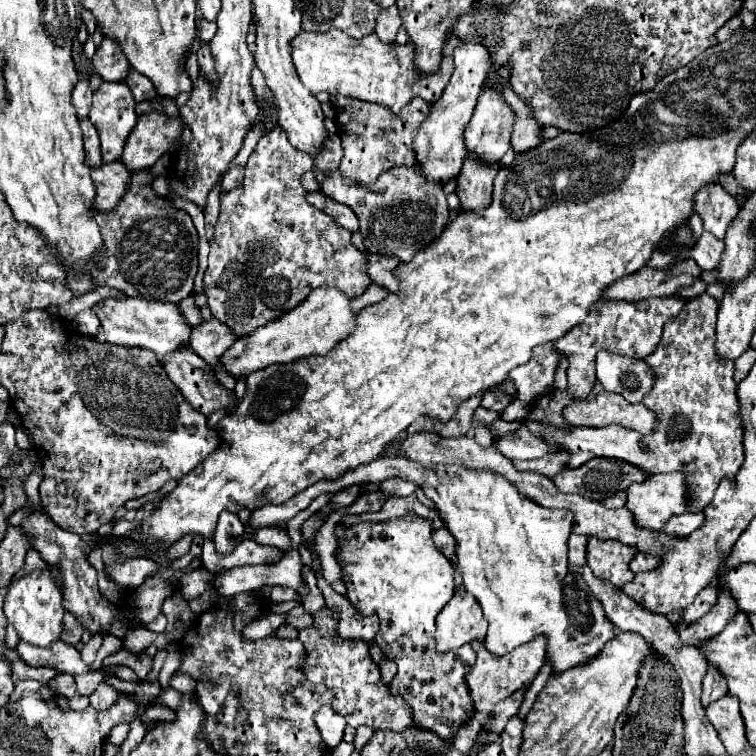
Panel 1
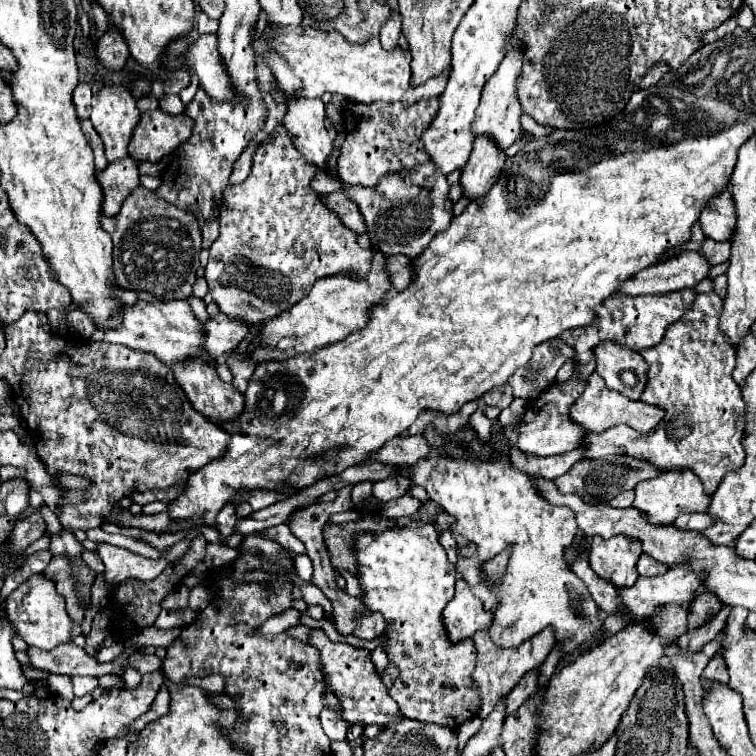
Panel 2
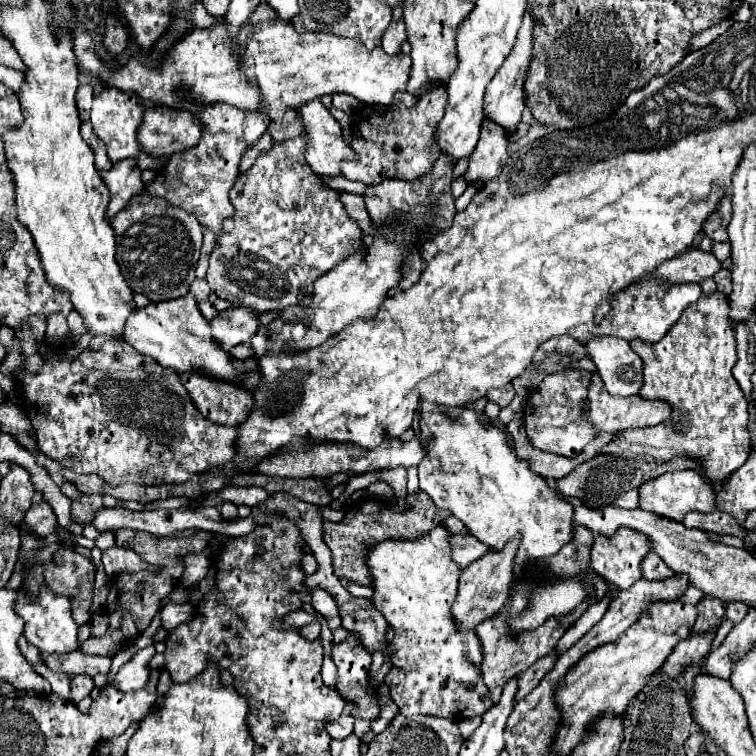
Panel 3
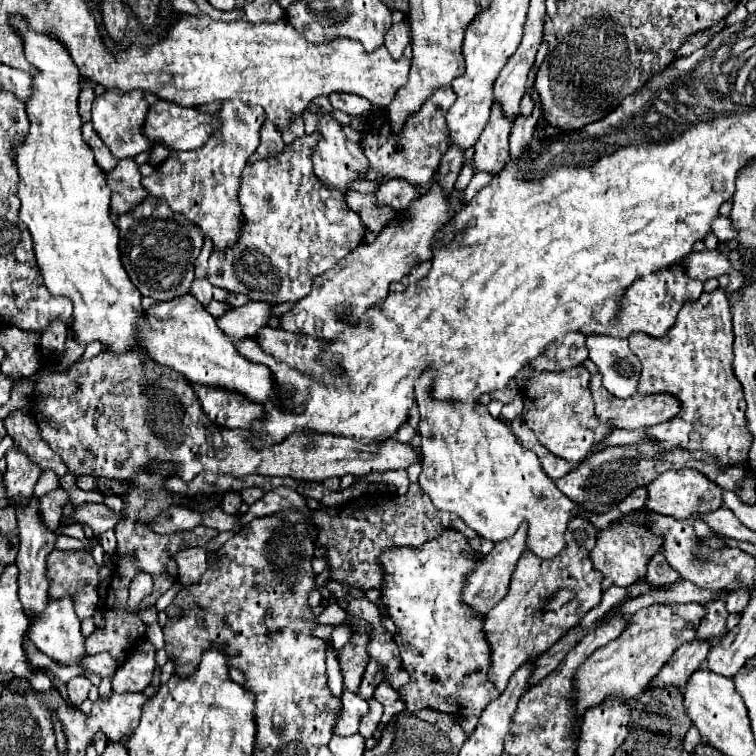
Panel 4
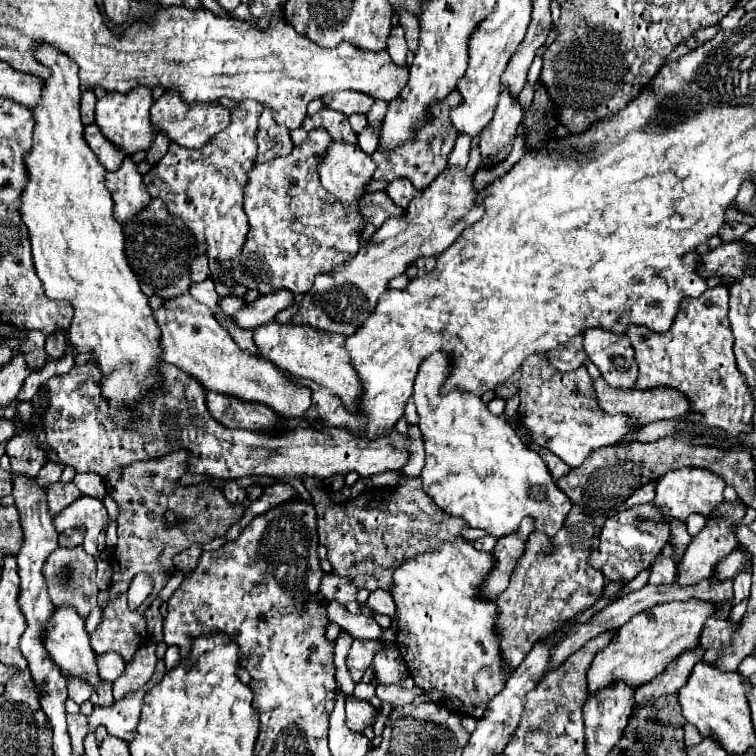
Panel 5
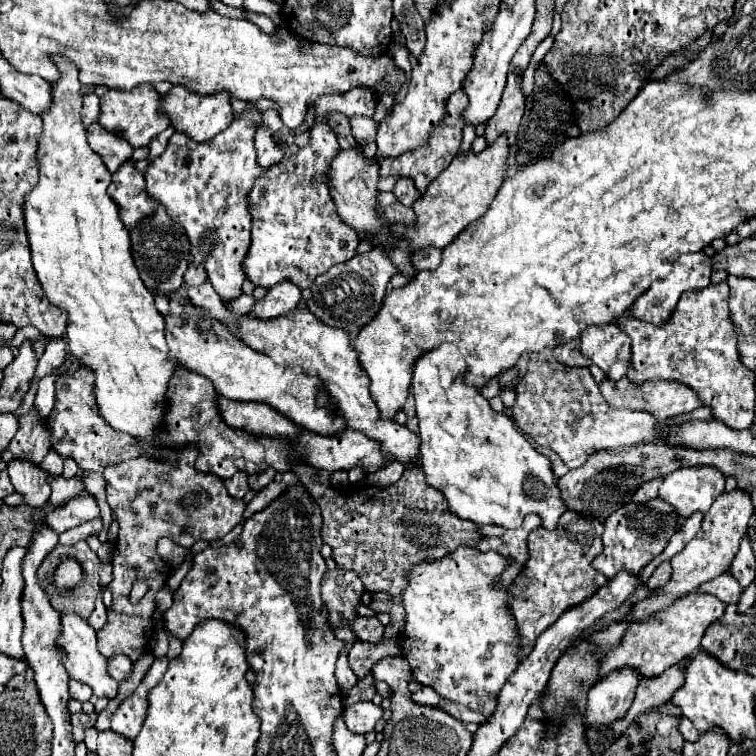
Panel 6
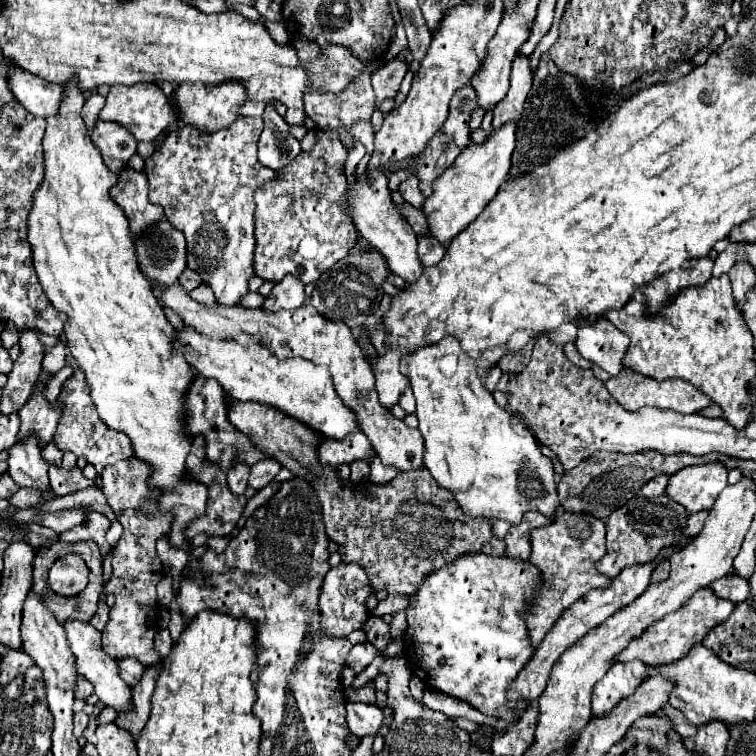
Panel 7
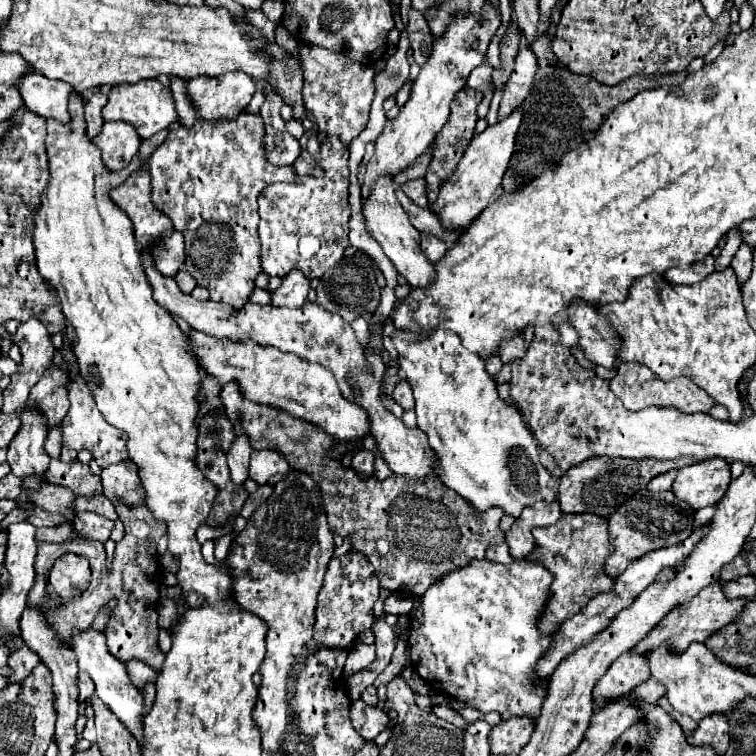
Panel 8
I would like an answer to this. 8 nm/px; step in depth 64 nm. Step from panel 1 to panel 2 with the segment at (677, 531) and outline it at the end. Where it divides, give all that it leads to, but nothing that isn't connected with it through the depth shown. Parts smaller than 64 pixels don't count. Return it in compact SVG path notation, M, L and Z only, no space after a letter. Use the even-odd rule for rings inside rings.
M692 512L692 514L684 514L680 518L676 518L674 526L678 526L680 530L698 530L702 532L704 528L712 526L716 520L710 514L702 514L702 512Z

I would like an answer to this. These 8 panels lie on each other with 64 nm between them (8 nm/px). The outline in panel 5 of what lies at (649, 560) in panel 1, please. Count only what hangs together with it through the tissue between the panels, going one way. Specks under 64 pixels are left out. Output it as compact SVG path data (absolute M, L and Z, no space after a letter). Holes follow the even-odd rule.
M658 556L650 568L650 584L672 584L676 576L676 566L672 558Z

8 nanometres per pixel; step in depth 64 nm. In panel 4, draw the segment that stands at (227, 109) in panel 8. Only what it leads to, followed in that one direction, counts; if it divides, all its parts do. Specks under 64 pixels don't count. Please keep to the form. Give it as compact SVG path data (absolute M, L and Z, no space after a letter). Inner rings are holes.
M158 100L148 110L144 134L152 142L166 144L170 150L196 150L196 148L202 148L206 144L208 136L212 136L212 132L216 132L218 128L220 128L220 118L216 114L210 114L210 112L202 114L198 108L184 108L180 104L168 102L168 100Z

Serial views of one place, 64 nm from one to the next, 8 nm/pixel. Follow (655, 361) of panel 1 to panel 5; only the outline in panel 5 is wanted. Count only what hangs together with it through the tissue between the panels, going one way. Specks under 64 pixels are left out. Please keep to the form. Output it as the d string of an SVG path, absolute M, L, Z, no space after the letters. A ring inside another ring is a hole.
M724 284L708 288L700 298L682 300L680 312L672 322L672 328L664 334L652 332L650 328L630 324L626 328L626 336L632 342L634 358L638 362L640 374L636 378L636 388L656 388L670 386L684 392L692 400L692 410L704 414L700 420L702 426L720 428L728 436L714 438L706 436L702 440L692 440L692 432L698 426L684 426L680 436L692 444L718 444L718 446L734 446L738 442L740 432L752 430L752 414L754 414L754 396L748 388L742 372L736 366L734 358L734 336L728 324L728 288Z

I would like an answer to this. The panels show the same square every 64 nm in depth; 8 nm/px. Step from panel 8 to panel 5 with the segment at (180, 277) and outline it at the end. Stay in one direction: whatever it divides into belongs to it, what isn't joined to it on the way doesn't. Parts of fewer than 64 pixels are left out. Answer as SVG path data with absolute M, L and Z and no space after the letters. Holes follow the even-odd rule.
M196 258L196 260L192 262L192 272L190 272L190 280L192 280L192 284L196 284L196 282L204 282L208 277L210 277L208 260L204 260L204 258Z

